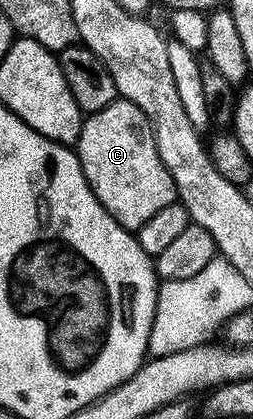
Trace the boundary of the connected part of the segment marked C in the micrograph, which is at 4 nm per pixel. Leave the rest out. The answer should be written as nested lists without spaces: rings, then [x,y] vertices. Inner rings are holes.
[[[117,97],[105,109],[90,112],[84,118],[77,154],[97,201],[132,233],[159,209],[176,202],[175,182],[161,161],[161,153],[157,153],[151,123],[137,105],[125,98]]]

